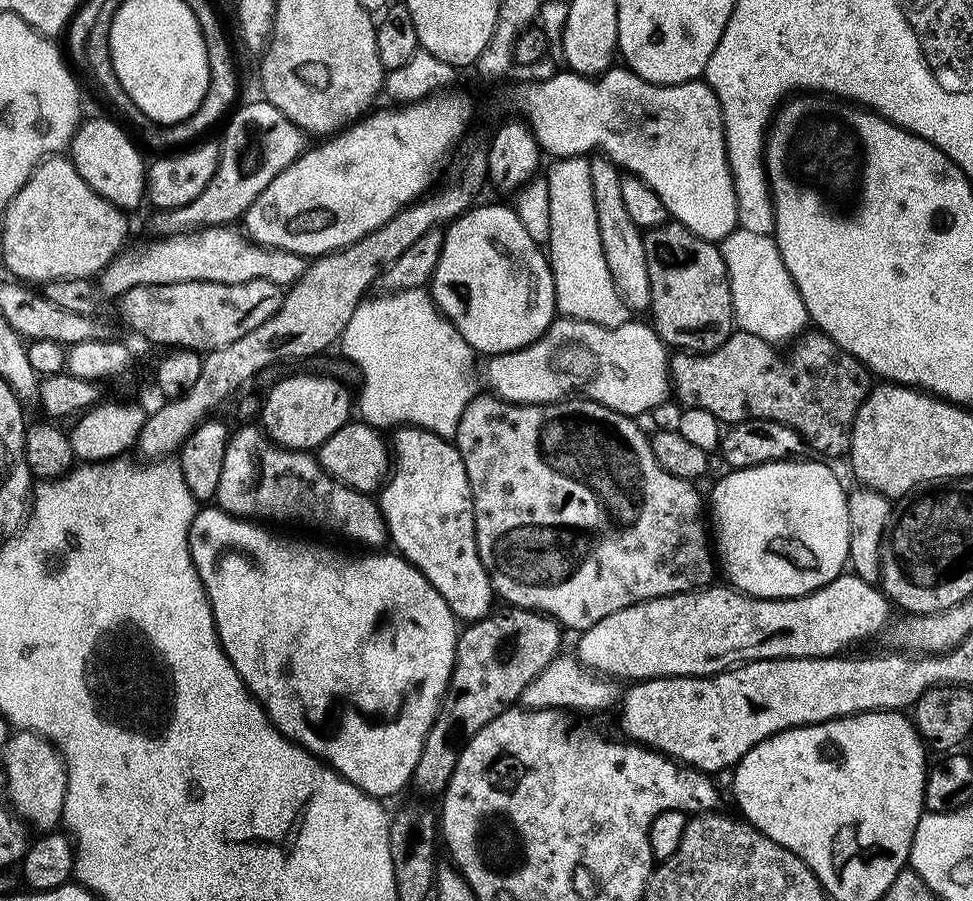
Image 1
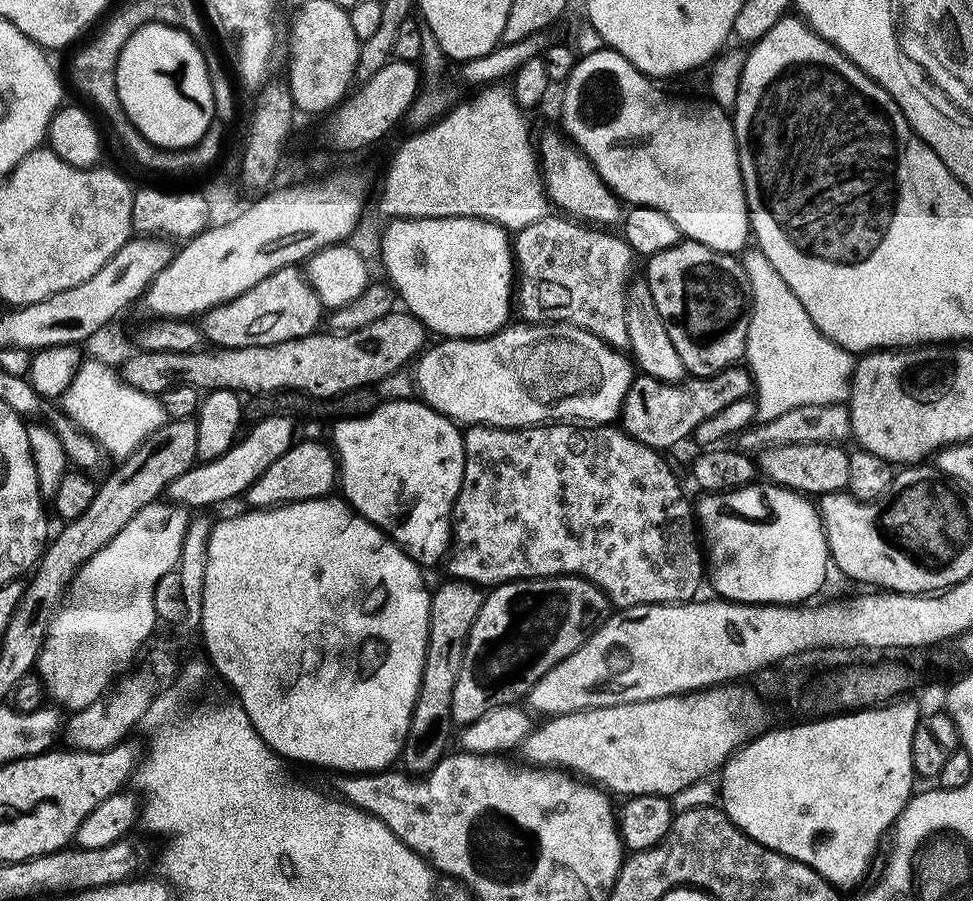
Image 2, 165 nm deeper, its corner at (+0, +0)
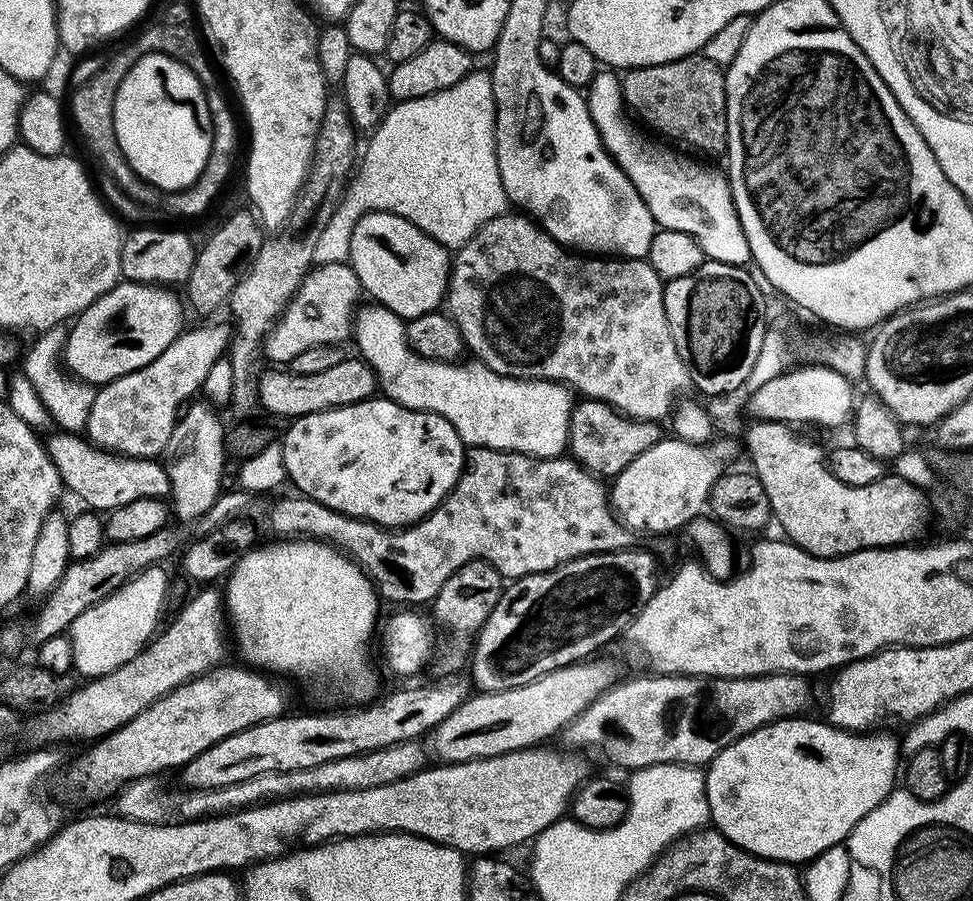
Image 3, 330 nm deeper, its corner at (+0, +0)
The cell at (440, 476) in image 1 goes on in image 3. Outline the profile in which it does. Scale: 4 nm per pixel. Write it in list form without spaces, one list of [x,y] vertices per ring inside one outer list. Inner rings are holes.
[[[387,398],[363,400],[357,404],[331,408],[328,412],[315,412],[314,414],[298,416],[289,424],[292,425],[289,426],[288,433],[285,436],[283,433],[282,436],[282,458],[284,459],[284,475],[290,484],[292,480],[293,486],[296,487],[293,489],[299,495],[307,496],[308,499],[318,502],[330,510],[341,512],[347,516],[356,516],[360,520],[369,520],[375,524],[381,524],[384,528],[406,528],[409,524],[417,524],[422,517],[433,512],[444,501],[448,493],[456,487],[458,478],[464,470],[466,445],[454,430],[454,426],[450,426],[450,422],[446,422],[446,418],[433,412],[419,412],[404,408],[401,404],[395,404],[394,401]]]

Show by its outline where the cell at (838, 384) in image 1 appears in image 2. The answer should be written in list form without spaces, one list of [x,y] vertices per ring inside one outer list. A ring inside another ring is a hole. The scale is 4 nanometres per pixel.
[[[733,366],[713,376],[688,378],[681,383],[668,383],[640,374],[632,381],[618,420],[623,431],[633,439],[665,450],[682,443],[687,436],[689,439],[698,425],[706,422],[706,418],[714,418],[714,414],[730,406],[730,402],[747,400],[753,392],[752,373],[744,366]]]

